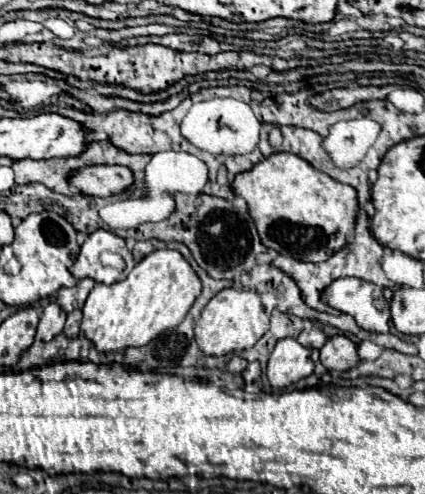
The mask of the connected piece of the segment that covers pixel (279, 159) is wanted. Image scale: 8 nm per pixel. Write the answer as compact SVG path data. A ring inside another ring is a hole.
M273 153L251 171L239 173L233 189L247 201L263 245L279 255L289 253L291 257L301 257L311 251L327 251L333 255L347 245L349 233L355 231L359 213L355 189L337 183L293 153Z

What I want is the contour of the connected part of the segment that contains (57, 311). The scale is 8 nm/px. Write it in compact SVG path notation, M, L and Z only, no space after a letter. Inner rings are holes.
M49 303L41 311L39 327L36 329L36 339L41 341L51 341L55 335L63 331L65 325L65 313L57 303Z

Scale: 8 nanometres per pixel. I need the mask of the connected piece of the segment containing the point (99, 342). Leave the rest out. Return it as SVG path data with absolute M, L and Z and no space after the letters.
M153 251L133 267L127 279L113 285L95 283L83 307L81 331L99 351L141 347L165 329L177 327L199 293L201 279L179 251Z

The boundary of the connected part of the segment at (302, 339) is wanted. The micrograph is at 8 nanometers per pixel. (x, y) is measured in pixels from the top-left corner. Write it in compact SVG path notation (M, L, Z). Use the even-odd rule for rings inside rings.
M313 327L311 331L303 331L303 333L297 337L297 341L299 341L303 347L309 347L309 349L321 349L323 343L327 341L327 337L325 337L325 333L323 333L321 329Z

